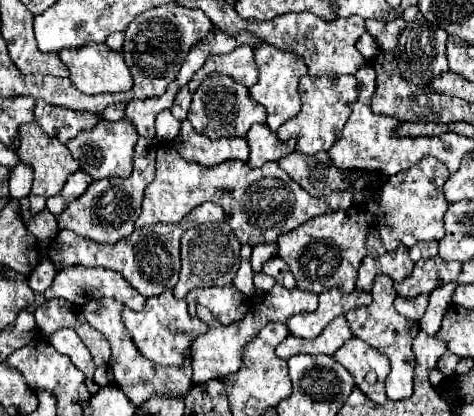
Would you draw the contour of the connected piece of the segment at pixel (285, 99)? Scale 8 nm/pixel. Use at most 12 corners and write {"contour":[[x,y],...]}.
{"contour":[[255,50],[259,82],[251,98],[265,106],[269,130],[301,110],[297,84],[307,74],[293,52]]}

